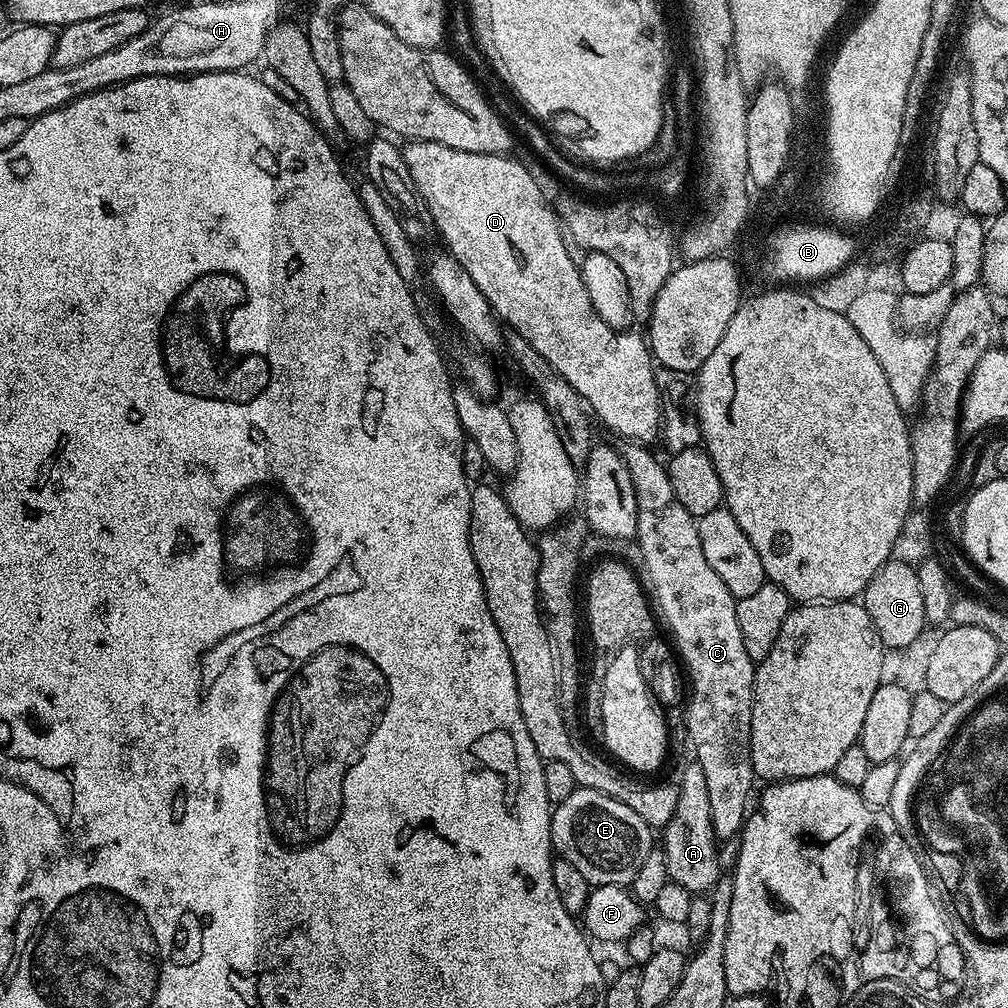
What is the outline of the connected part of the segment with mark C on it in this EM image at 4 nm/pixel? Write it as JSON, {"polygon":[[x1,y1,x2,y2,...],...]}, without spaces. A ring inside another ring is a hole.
{"polygon":[[635,442,625,443,622,451,626,466,630,470,630,478,634,478,634,494,638,498,638,526,636,527,634,544,640,547,640,560,644,563,642,580,646,585,647,595,650,597,651,606,658,617,659,623,661,625,664,623,668,627,668,632,672,635,672,640,676,643,677,650,680,651,681,657,679,656,679,659,682,661,683,667,685,669,688,667,688,672,692,675,692,701,688,704,688,736,692,739,693,750,696,751,694,760,702,766,702,770,706,774,707,797,710,798,710,818,713,820,716,839,720,842,725,842,731,836,739,837,741,835,745,819,750,811,748,799,752,796,752,780,755,781,757,779,757,774,752,768,752,759,750,758,752,691,756,681,756,664,750,658,750,654,746,654,746,645,742,643,742,630,738,630,737,601,730,594,730,590,726,590,726,582,722,582,722,578,718,578,718,574,714,574,710,562,706,562,706,554,702,554,702,541,698,539,697,517,692,516,690,510,686,510,686,506,682,506,682,502,678,502,678,494,674,494,674,486,670,486,667,467,662,463,662,460,660,464,659,458,652,453,653,449,651,447,643,444]]}

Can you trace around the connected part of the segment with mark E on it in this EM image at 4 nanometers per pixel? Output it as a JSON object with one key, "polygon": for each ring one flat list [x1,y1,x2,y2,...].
{"polygon":[[577,786,566,802,552,809,552,847,566,862,576,867,589,885,631,885,646,854,654,846,653,829,648,827,630,806,602,794,598,790]]}

